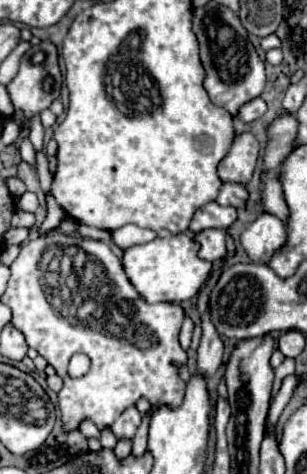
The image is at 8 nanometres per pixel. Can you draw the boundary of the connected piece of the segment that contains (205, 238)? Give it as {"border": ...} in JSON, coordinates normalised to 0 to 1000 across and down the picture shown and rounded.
{"border":[[[668,483],[629,496],[629,508],[648,513],[648,542],[674,551],[726,551],[739,538],[733,487],[720,483]]]}

